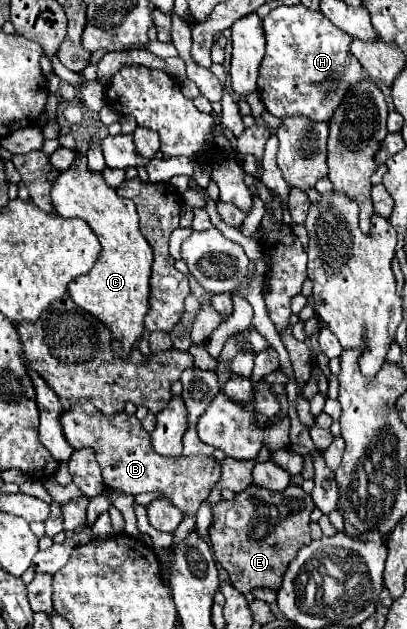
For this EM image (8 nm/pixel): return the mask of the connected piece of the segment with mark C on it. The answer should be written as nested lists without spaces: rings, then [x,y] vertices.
[[[78,154],[76,162],[70,170],[62,172],[56,178],[56,182],[52,186],[52,204],[54,204],[54,210],[62,218],[80,218],[80,220],[88,222],[102,244],[102,252],[100,252],[96,264],[92,266],[92,270],[84,276],[74,278],[68,286],[68,294],[82,310],[86,310],[88,314],[94,314],[94,318],[98,318],[104,326],[108,326],[108,330],[112,332],[114,354],[128,360],[128,356],[132,354],[132,350],[136,348],[136,344],[140,342],[140,338],[146,332],[144,318],[150,312],[150,274],[152,274],[152,248],[146,242],[146,238],[140,234],[136,206],[132,200],[120,198],[116,194],[116,190],[104,182],[100,172],[90,172],[86,166],[86,156],[82,156],[82,154]]]

